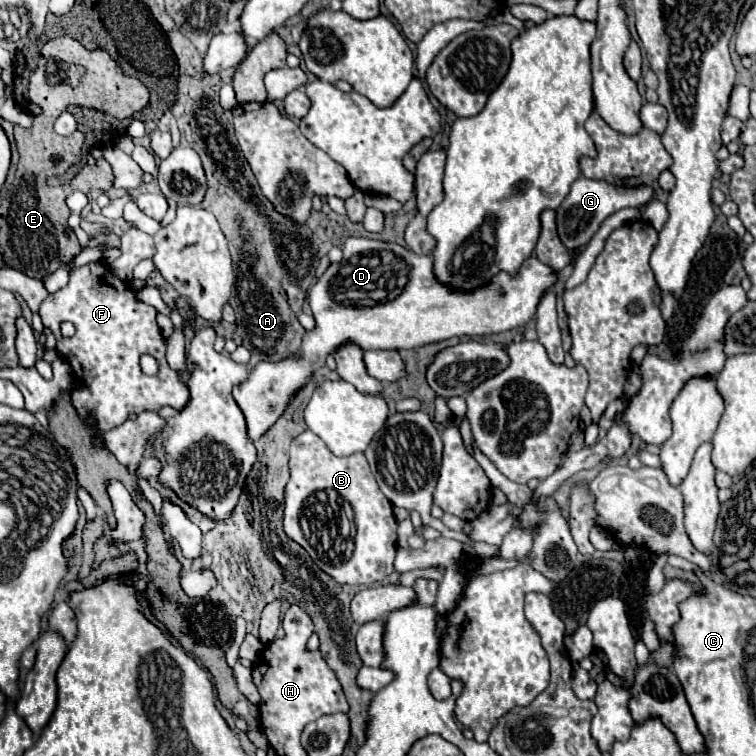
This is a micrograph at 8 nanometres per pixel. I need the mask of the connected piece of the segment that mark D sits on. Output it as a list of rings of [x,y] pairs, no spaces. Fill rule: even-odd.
[[[349,237],[343,247],[343,261],[329,265],[309,291],[309,305],[317,327],[305,333],[301,355],[277,363],[259,363],[249,379],[233,389],[233,399],[247,421],[249,439],[259,439],[277,421],[289,397],[307,383],[311,373],[325,365],[325,357],[339,345],[351,341],[365,351],[415,349],[451,337],[495,335],[517,329],[535,317],[537,303],[549,285],[549,267],[533,255],[513,275],[499,271],[491,281],[471,291],[453,289],[435,277],[431,257],[415,255],[397,243]],[[339,297],[345,297],[343,301],[373,301],[373,307],[345,305]]]

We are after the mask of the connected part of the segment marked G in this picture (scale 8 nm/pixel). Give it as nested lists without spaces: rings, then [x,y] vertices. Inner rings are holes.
[[[579,177],[573,185],[569,195],[557,207],[557,231],[567,249],[579,249],[591,241],[597,233],[603,219],[623,207],[643,207],[653,199],[653,189],[649,185],[639,187],[615,187],[607,181],[593,181],[587,177]]]

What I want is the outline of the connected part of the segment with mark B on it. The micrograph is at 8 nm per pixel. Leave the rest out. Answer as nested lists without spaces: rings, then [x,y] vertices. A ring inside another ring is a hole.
[[[311,431],[297,435],[291,441],[291,479],[285,489],[285,517],[283,529],[297,541],[313,561],[329,573],[337,583],[349,585],[373,585],[383,581],[393,573],[393,561],[397,551],[397,521],[391,513],[389,499],[381,493],[373,473],[369,471],[369,463],[363,453],[355,453],[349,457],[333,455],[327,445]]]

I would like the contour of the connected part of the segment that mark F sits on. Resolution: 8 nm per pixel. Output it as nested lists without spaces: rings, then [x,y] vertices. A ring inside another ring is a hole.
[[[87,263],[71,269],[69,283],[41,303],[39,315],[57,339],[57,353],[65,357],[75,377],[79,377],[81,387],[71,391],[71,403],[85,423],[109,431],[121,425],[129,413],[157,411],[165,405],[183,409],[187,405],[189,389],[165,361],[165,339],[155,319],[157,309],[139,301],[137,291],[117,279],[107,265]],[[103,275],[111,275],[111,281]],[[61,321],[75,325],[77,331],[71,339],[61,337]],[[143,353],[159,361],[157,375],[149,377],[141,371],[139,357]]]

